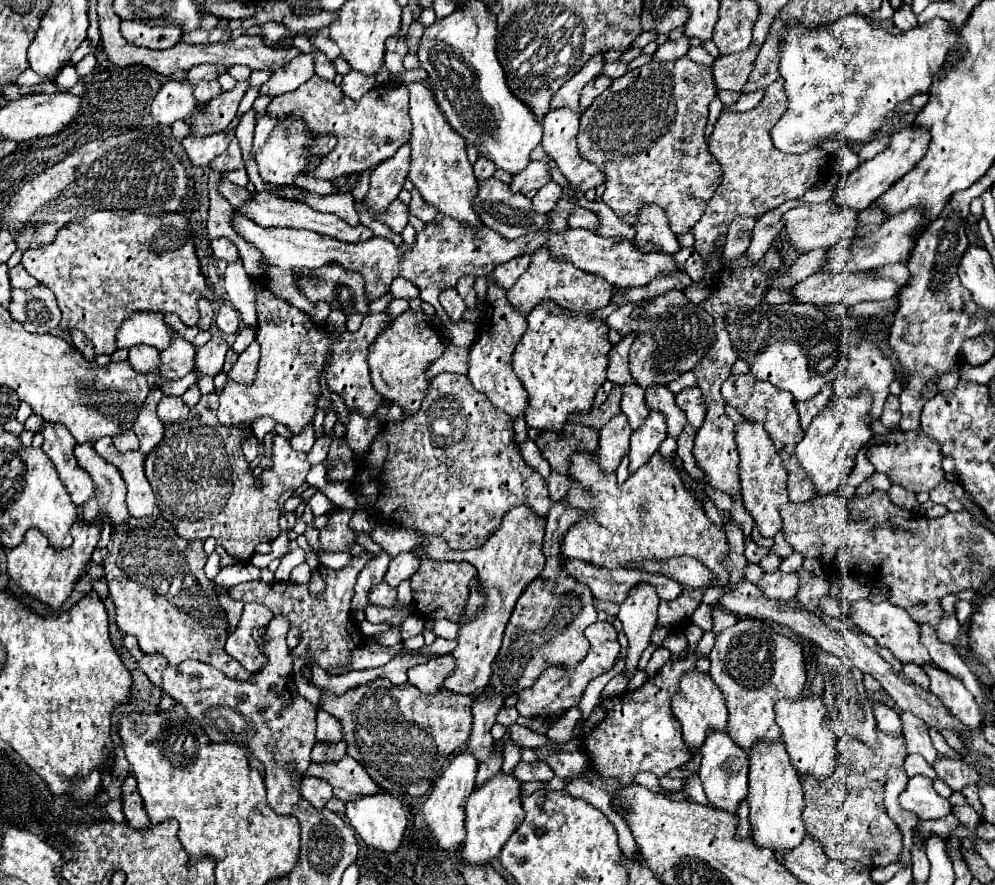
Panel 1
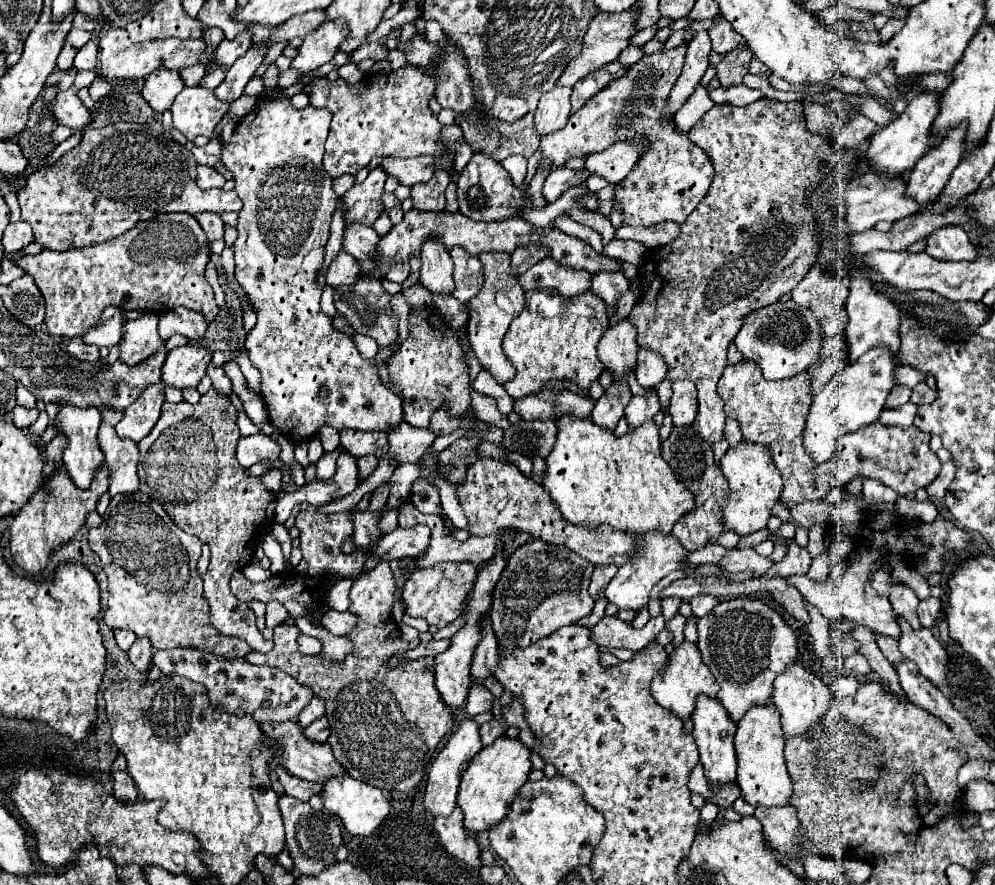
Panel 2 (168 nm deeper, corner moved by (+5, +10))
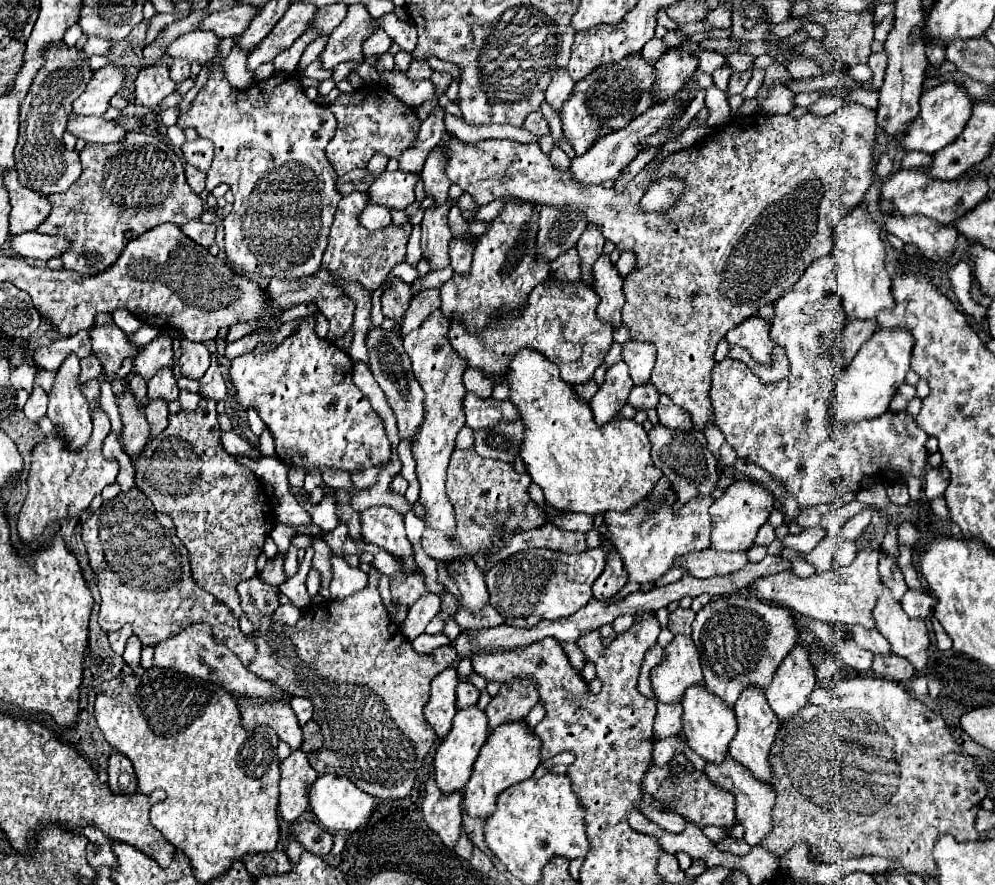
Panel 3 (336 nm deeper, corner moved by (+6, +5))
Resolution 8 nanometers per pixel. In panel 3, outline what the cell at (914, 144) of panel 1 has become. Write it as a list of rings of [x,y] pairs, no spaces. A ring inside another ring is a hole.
[[[945,82],[945,84],[939,84],[939,86],[923,92],[923,96],[919,100],[919,114],[913,122],[909,122],[905,134],[897,136],[897,148],[903,152],[919,150],[925,154],[935,154],[937,150],[945,148],[947,144],[953,142],[953,138],[957,138],[961,134],[961,130],[965,128],[965,122],[969,120],[971,108],[973,106],[971,106],[967,90],[953,82]]]

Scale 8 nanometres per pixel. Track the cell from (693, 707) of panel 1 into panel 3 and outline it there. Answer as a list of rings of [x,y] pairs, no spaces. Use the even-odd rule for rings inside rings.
[[[675,636],[673,642],[665,648],[665,658],[651,670],[651,686],[653,686],[655,698],[663,704],[675,704],[675,702],[681,702],[687,688],[697,684],[699,686],[703,684],[699,654],[689,636]]]

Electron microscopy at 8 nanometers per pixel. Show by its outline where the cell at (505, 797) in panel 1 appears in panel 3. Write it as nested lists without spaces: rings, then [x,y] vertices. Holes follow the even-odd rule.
[[[513,722],[513,724],[501,724],[497,730],[493,730],[483,744],[475,764],[473,764],[473,774],[463,788],[463,810],[471,818],[487,818],[497,810],[497,796],[507,790],[513,784],[519,784],[527,778],[533,776],[535,768],[539,766],[539,746],[541,742],[533,732],[525,726],[525,722]]]

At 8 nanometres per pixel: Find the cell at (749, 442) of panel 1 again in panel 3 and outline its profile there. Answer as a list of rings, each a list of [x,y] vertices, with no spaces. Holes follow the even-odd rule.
[[[733,478],[733,482],[725,488],[723,496],[717,498],[711,506],[711,520],[713,520],[711,548],[725,550],[725,552],[749,550],[753,546],[757,530],[769,520],[773,504],[775,504],[775,498],[771,496],[771,492],[767,492],[755,480]]]

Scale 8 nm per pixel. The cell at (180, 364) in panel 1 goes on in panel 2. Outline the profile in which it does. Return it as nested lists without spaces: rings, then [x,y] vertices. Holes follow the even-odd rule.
[[[144,313],[136,321],[128,321],[122,327],[122,341],[120,341],[120,361],[126,365],[136,365],[146,357],[154,355],[164,341],[158,337],[158,315]]]

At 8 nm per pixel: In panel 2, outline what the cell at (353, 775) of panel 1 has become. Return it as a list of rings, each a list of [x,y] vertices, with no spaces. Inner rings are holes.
[[[284,721],[284,723],[260,723],[262,731],[268,737],[278,739],[278,743],[284,747],[284,755],[282,755],[282,765],[296,777],[302,777],[306,781],[316,781],[322,783],[326,781],[326,777],[336,777],[336,775],[344,775],[342,765],[338,765],[338,761],[332,755],[332,749],[328,743],[316,743],[310,741],[302,731],[298,721]]]

